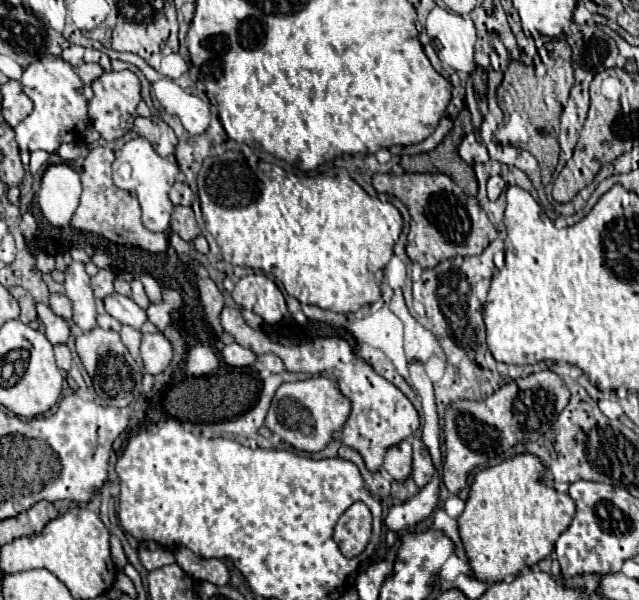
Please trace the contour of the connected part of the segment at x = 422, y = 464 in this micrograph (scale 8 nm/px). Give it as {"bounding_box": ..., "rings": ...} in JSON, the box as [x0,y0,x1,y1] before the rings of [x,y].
{"bounding_box":[411,436,435,488],"rings":[[[415,436],[411,440],[411,446],[413,446],[413,474],[411,476],[413,476],[415,484],[421,488],[421,486],[425,486],[433,478],[435,466],[433,466],[433,460],[431,460],[429,450],[423,444],[421,438]]]}

